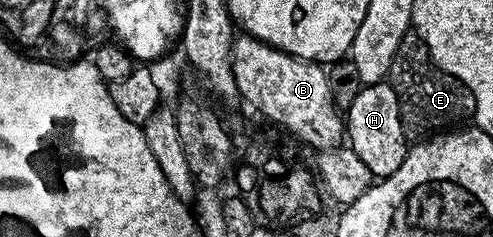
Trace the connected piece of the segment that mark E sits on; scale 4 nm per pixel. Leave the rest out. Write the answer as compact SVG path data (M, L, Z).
M410 32L398 44L398 52L394 52L394 64L390 64L390 72L387 81L394 88L398 96L398 108L402 116L402 128L404 136L409 140L423 140L429 136L435 136L441 132L451 131L473 117L476 112L476 97L470 92L468 83L458 80L450 72L446 72L443 66L439 66L430 56L430 48L418 37L415 32Z

